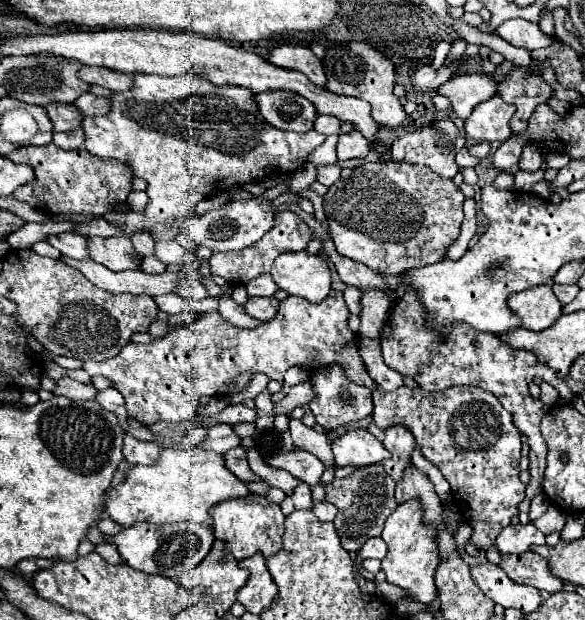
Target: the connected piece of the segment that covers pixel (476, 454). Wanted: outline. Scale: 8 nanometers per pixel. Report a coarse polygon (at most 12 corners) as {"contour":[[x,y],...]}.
{"contour":[[372,390],[483,550],[517,516],[521,434],[495,394]]}

